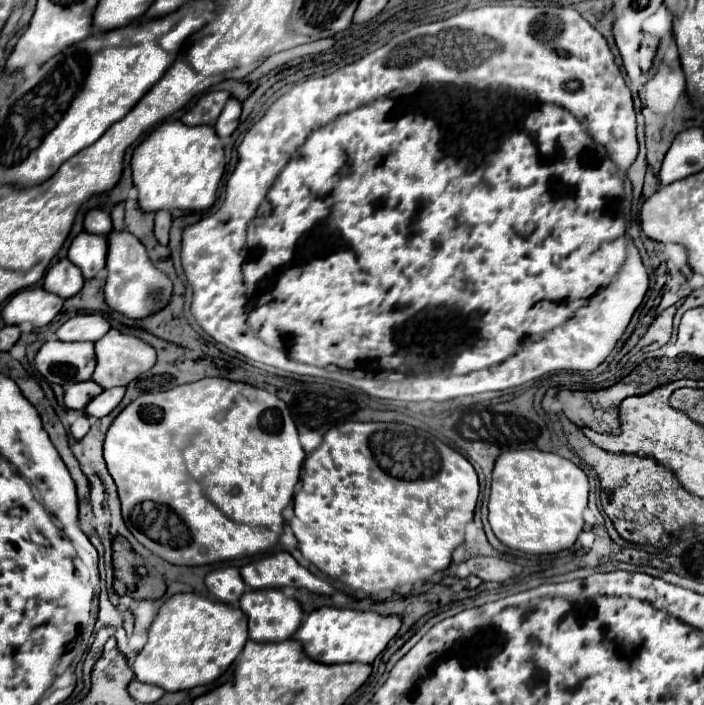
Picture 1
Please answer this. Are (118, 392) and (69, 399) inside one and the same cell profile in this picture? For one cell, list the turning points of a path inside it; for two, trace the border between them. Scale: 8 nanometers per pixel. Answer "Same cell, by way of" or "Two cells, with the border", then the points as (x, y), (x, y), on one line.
Two cells, with the border (84, 411), (86, 409), (86, 406), (94, 398), (96, 398), (96, 396), (99, 396), (105, 389)

